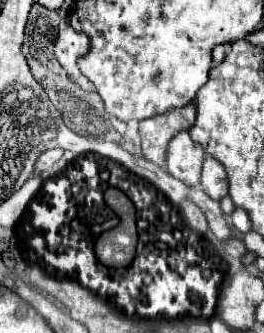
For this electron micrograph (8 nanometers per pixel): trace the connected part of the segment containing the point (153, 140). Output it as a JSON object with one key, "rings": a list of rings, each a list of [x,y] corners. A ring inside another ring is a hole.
{"rings":[[[193,104],[185,108],[177,108],[175,112],[167,112],[165,116],[155,116],[155,118],[139,122],[143,158],[163,168],[169,140],[181,130],[189,130],[193,122],[195,122]]]}

